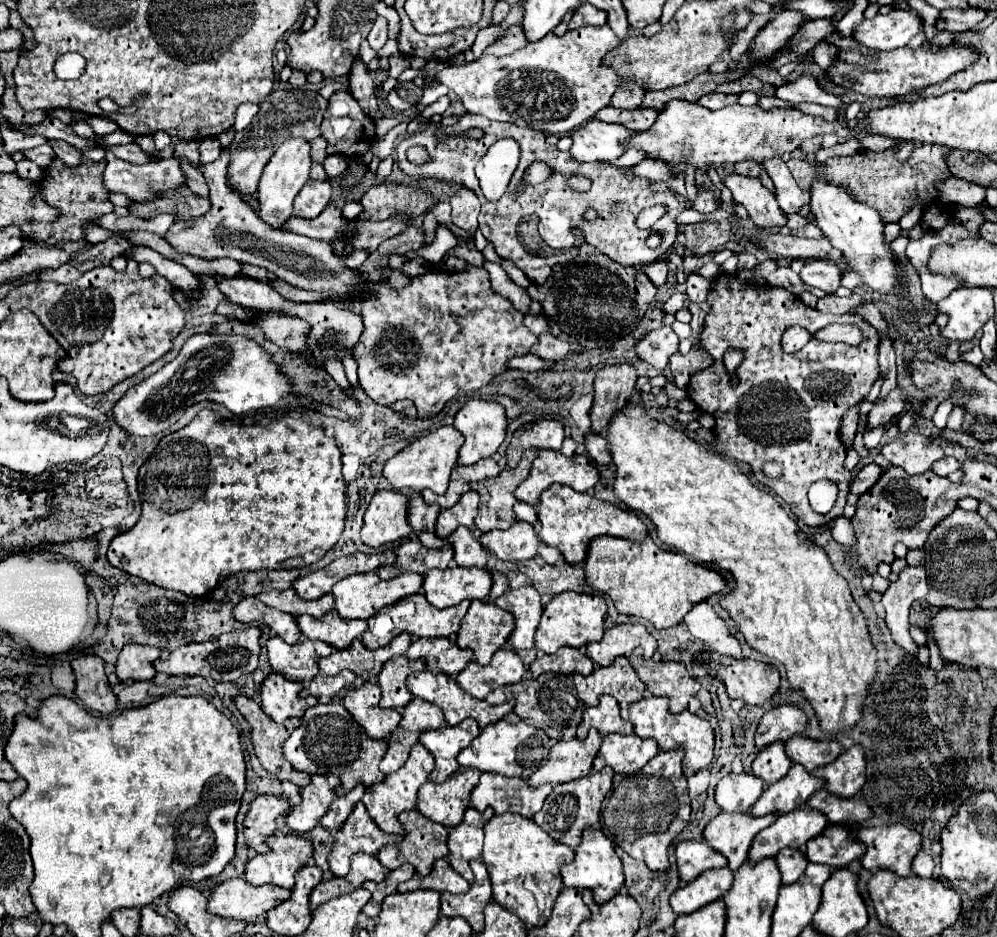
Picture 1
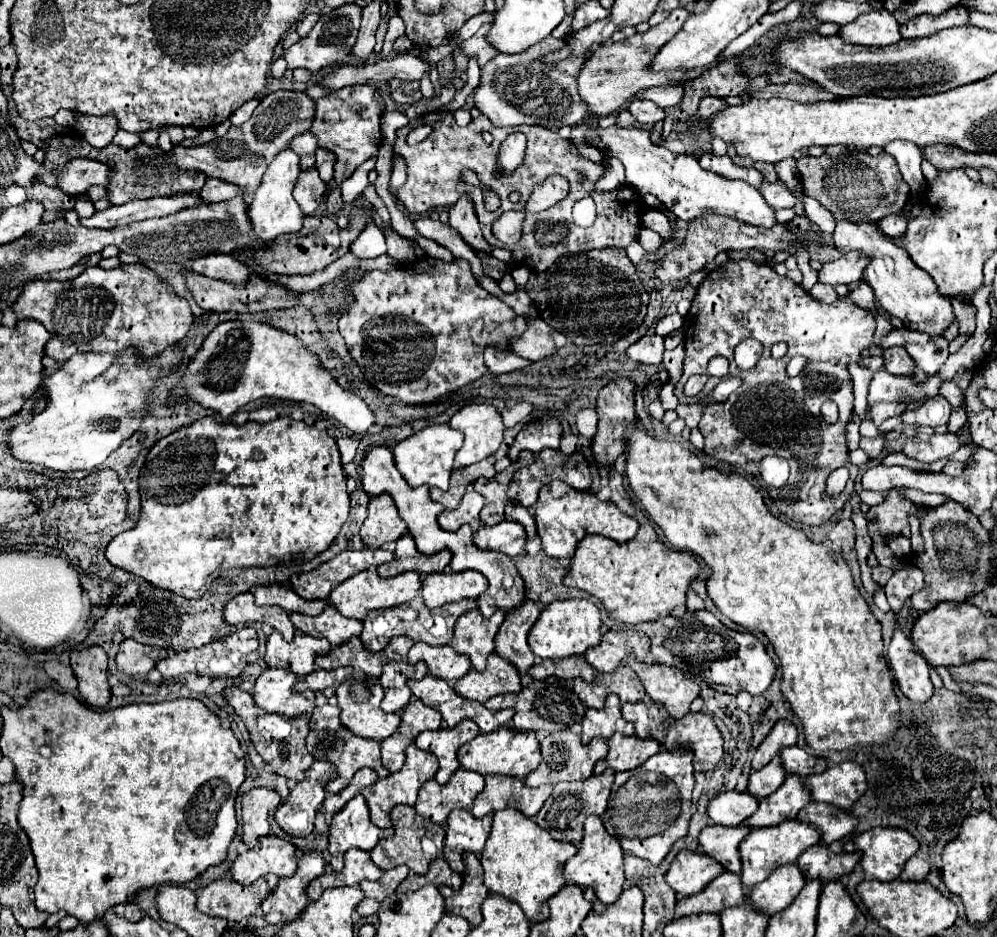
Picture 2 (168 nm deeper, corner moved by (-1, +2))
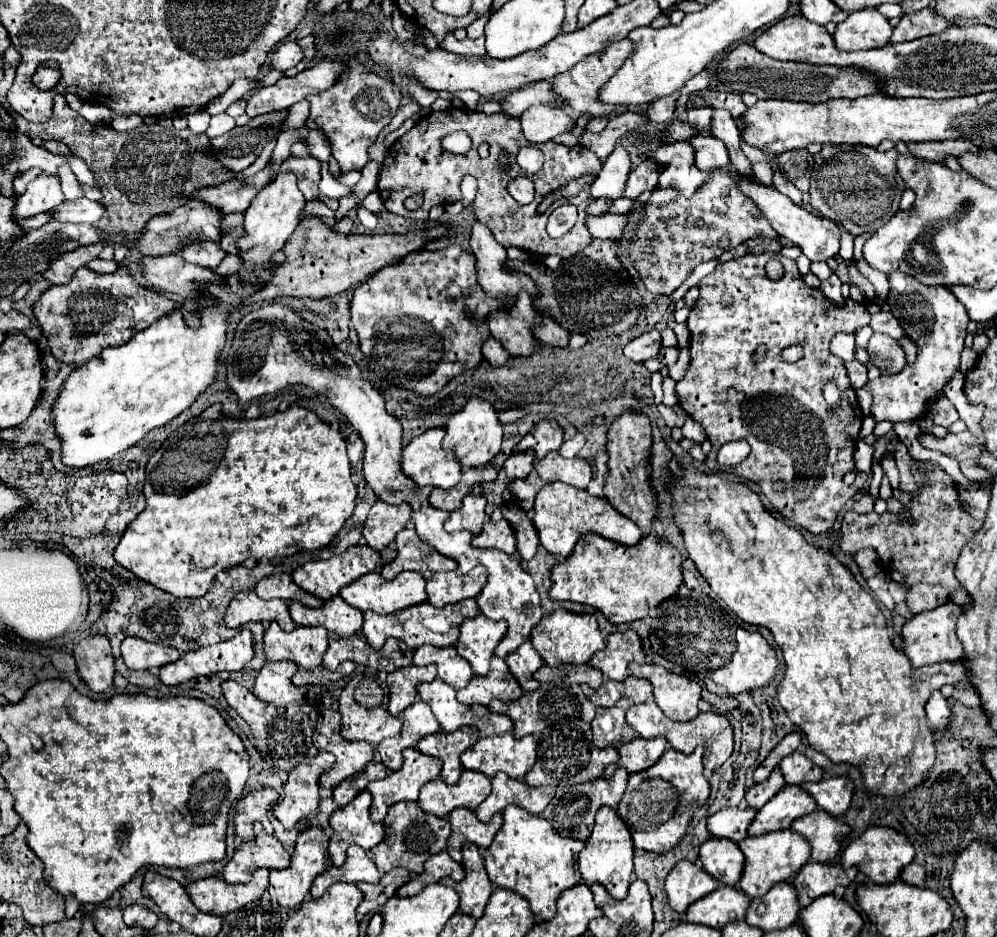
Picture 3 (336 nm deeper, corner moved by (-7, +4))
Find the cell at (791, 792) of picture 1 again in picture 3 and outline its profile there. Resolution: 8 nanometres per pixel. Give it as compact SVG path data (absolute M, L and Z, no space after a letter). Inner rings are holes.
M785 786L769 804L759 808L753 824L749 826L751 836L761 836L777 830L787 830L793 820L811 814L817 808L813 798L801 786Z

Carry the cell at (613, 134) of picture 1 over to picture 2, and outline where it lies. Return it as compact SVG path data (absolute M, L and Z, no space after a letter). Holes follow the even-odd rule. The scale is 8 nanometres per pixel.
M583 122L571 128L571 142L575 145L589 144L591 142L587 138L589 132L595 132L599 142L605 146L605 150L613 158L621 160L621 164L625 166L627 184L635 186L639 194L657 196L681 220L695 220L707 212L713 212L765 228L771 228L777 222L773 208L765 202L765 198L757 188L753 188L743 180L725 180L719 174L701 170L699 162L689 154L673 154L663 146L653 146L651 132L645 128L621 128L617 124L609 128L601 128L599 124Z

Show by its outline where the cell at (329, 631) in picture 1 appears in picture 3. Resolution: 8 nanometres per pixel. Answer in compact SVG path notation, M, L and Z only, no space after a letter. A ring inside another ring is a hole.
M335 596L333 600L325 600L321 608L309 608L301 602L291 602L289 612L295 624L325 626L329 632L335 632L341 638L361 632L363 626L363 612L357 612L357 608L345 604L341 596Z

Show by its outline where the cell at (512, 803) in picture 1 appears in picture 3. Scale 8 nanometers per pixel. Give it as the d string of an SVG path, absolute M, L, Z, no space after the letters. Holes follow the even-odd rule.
M499 772L491 780L491 784L493 784L491 794L475 810L475 814L481 822L489 822L495 812L501 812L509 804L515 804L515 806L527 810L529 814L541 814L555 792L555 788L551 788L551 786L531 788L523 780L509 778L505 772Z

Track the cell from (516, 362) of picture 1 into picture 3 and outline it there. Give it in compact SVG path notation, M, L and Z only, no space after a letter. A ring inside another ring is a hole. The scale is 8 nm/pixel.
M487 338L487 342L483 344L483 358L493 366L503 366L509 360L509 354L495 338Z

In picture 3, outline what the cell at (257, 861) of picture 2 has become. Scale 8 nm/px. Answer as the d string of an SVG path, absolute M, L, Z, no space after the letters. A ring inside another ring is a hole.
M253 824L255 840L245 842L235 848L233 858L223 866L221 878L229 884L245 884L253 878L253 870L269 868L279 870L287 868L291 854L283 848L283 844L275 838L265 834L261 824Z

